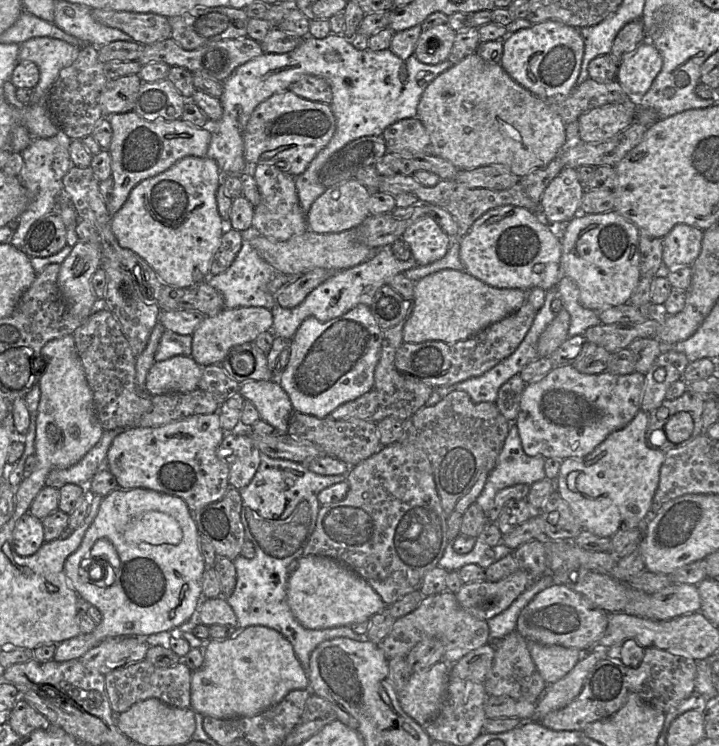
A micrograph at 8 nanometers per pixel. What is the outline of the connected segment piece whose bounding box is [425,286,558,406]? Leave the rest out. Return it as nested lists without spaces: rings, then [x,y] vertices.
[[[557,286],[552,287],[545,291],[545,298],[544,298],[543,306],[536,312],[533,323],[528,333],[524,337],[523,341],[520,343],[517,349],[510,356],[503,359],[493,368],[491,368],[490,370],[488,370],[487,372],[485,372],[484,374],[480,376],[469,378],[465,381],[462,381],[462,382],[459,382],[453,385],[439,386],[439,387],[434,388],[433,392],[429,396],[428,400],[426,401],[425,406],[435,405],[443,397],[445,397],[446,395],[448,395],[449,393],[453,391],[466,392],[474,403],[480,403],[480,402],[495,403],[497,400],[499,388],[505,382],[507,382],[511,377],[519,374],[526,365],[539,359],[539,355],[537,352],[538,339],[540,335],[542,334],[542,332],[546,329],[546,327],[552,322],[552,320],[556,316],[556,314],[553,313],[551,310],[551,302],[556,297],[558,297]]]

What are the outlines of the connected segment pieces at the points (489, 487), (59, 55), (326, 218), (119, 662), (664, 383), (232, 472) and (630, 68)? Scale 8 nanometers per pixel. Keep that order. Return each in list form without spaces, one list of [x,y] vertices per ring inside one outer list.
[[[511,423],[496,464],[475,503],[488,514],[500,490],[516,484],[532,485],[543,480],[546,478],[545,459],[543,456],[530,457],[525,454],[518,428],[515,423]]]
[[[51,37],[31,38],[19,45],[19,61],[33,62],[39,68],[39,81],[33,89],[30,104],[46,98],[60,71],[77,58],[80,47]]]
[[[356,179],[327,188],[306,214],[308,229],[318,234],[329,234],[357,228],[370,215],[371,193]]]
[[[113,637],[86,652],[79,660],[88,669],[106,675],[109,672],[145,660],[150,646],[137,637]]]
[[[664,349],[645,374],[640,410],[649,413],[659,407],[669,386],[683,378],[688,364],[685,354],[673,349]]]
[[[226,432],[219,445],[220,449],[231,449],[231,456],[226,458],[229,464],[229,485],[236,489],[247,486],[254,477],[260,465],[260,451],[246,432]]]
[[[647,40],[621,59],[616,79],[630,97],[641,97],[650,88],[662,65],[661,54]]]

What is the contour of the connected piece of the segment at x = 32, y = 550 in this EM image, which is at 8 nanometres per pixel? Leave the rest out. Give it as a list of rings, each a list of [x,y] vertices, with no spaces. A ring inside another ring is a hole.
[[[29,513],[24,514],[16,523],[13,531],[13,547],[21,557],[35,554],[45,543],[42,520]]]

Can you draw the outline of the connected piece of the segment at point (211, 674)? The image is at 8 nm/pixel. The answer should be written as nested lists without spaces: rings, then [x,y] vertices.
[[[250,626],[226,640],[210,639],[204,644],[203,656],[203,665],[191,678],[191,708],[203,716],[252,717],[279,703],[289,692],[309,688],[293,646],[272,628]]]

